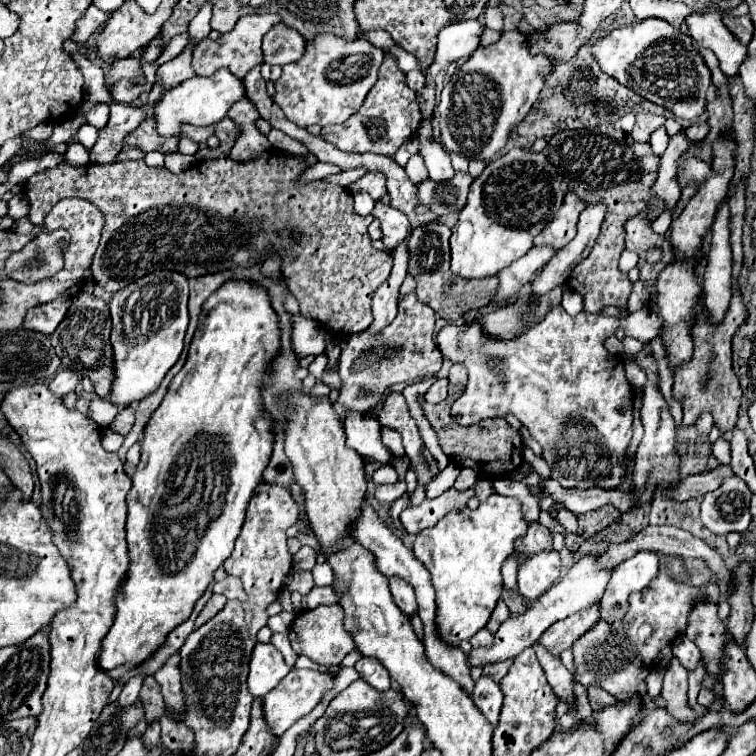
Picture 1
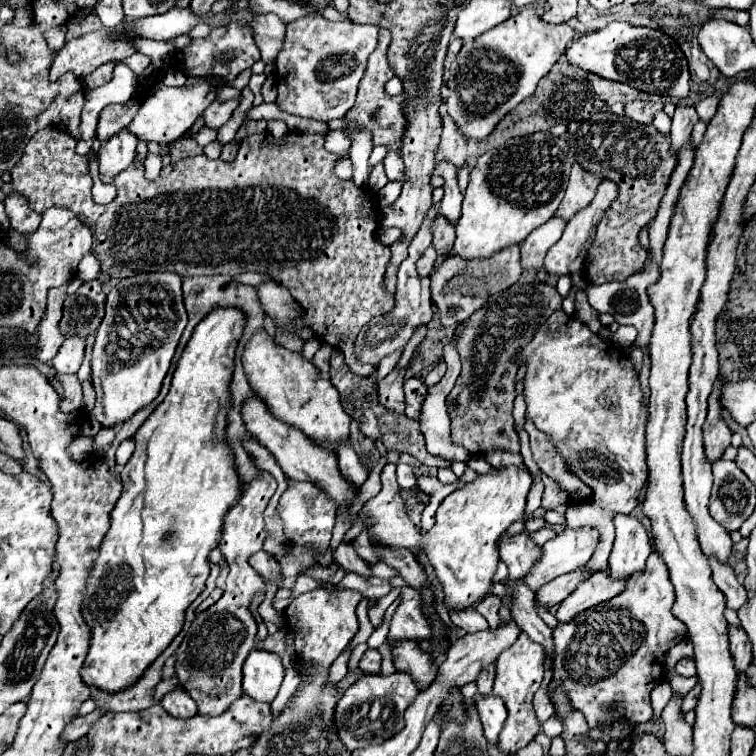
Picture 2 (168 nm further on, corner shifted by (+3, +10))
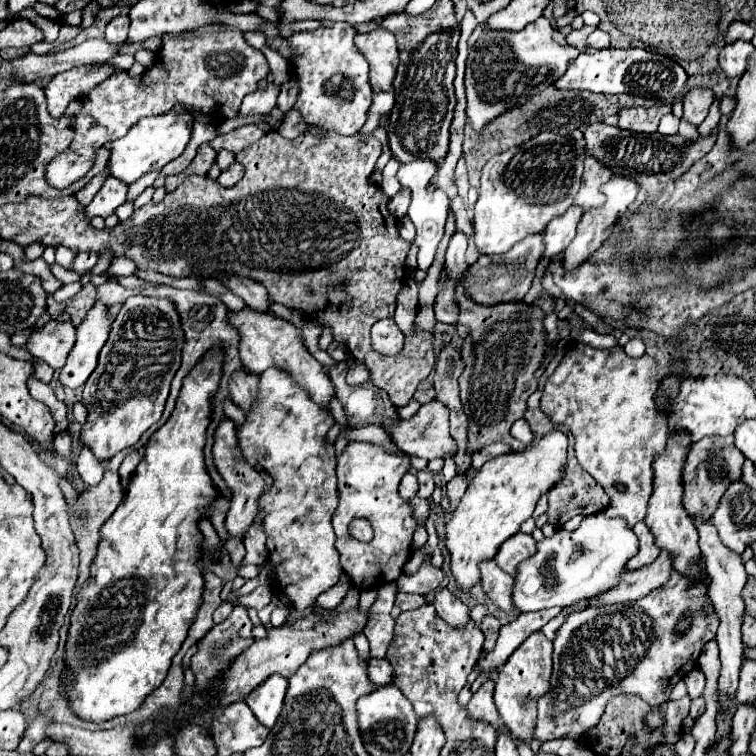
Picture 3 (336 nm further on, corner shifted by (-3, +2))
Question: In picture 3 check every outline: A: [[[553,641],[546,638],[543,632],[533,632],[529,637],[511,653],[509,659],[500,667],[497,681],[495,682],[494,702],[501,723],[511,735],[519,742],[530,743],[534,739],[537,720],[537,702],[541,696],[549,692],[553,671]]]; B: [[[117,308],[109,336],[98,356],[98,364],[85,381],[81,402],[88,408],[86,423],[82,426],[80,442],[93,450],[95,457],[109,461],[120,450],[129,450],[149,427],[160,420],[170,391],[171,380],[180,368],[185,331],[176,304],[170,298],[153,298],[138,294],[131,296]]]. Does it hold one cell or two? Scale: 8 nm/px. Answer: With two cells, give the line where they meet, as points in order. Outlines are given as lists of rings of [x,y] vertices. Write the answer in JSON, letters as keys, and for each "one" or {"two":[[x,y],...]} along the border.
{"A":"one","B":"one"}

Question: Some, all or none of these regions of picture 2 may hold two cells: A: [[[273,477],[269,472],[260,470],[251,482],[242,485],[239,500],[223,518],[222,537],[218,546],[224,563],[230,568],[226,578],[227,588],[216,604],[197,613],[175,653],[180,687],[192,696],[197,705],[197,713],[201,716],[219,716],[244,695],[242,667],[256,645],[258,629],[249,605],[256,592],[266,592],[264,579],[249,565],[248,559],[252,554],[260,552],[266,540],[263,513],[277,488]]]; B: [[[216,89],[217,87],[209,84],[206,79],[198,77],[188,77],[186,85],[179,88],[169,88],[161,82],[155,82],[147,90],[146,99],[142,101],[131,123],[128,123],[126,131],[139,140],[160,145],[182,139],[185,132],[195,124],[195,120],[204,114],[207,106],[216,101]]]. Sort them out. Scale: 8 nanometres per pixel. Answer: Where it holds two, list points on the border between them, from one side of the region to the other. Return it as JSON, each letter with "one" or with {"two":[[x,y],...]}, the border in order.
{"A":"one","B":"one"}

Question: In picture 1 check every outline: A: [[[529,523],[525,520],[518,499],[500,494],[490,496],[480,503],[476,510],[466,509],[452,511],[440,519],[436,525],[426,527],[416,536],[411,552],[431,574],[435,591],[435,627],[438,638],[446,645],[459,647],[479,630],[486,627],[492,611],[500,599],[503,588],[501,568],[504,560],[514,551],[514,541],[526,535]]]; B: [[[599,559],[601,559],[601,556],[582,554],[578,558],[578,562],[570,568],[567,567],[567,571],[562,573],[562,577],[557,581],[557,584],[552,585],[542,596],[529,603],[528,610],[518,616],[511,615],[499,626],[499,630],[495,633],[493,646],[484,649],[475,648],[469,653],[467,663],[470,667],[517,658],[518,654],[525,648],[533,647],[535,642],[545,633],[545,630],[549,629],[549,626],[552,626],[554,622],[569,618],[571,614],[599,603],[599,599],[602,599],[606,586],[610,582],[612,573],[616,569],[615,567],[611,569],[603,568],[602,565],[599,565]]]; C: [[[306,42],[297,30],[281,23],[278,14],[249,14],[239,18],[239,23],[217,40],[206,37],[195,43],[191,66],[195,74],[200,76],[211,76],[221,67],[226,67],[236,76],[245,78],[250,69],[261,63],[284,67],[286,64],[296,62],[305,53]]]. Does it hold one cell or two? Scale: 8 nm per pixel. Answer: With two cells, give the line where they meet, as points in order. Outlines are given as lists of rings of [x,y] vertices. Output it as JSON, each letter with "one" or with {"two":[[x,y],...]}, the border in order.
{"A":"one","B":"one","C":{"two":[[280,23],[275,24],[262,37],[263,62]]}}

